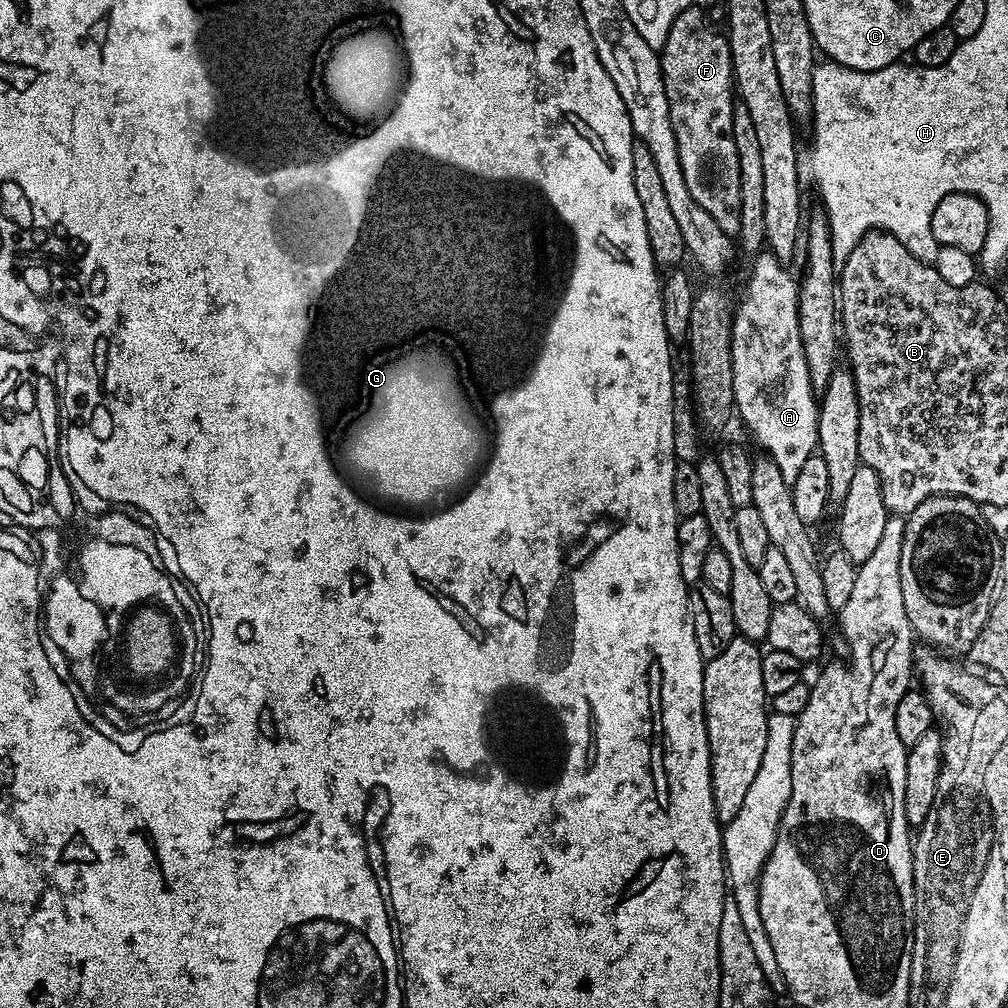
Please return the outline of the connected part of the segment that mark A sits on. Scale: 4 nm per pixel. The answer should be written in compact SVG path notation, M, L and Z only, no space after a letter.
M772 258L769 259L768 276L764 273L764 268L760 264L756 264L752 268L752 281L744 288L744 297L739 297L738 303L735 305L732 313L732 369L734 370L734 398L736 399L735 411L738 416L744 419L746 427L752 431L752 436L761 444L763 455L769 456L774 462L774 466L778 466L778 470L782 472L782 478L790 485L795 485L798 474L802 470L802 465L806 462L806 458L810 458L817 451L818 445L818 392L813 388L810 382L810 370L806 366L806 354L802 346L802 334L798 326L798 298L800 297L800 286L797 277L791 276L787 272L785 265L781 261Z

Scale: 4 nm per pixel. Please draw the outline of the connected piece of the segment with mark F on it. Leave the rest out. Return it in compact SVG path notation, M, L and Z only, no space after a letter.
M699 6L687 8L682 10L682 14L678 14L678 18L674 18L674 26L670 26L670 34L659 53L660 69L664 75L674 138L678 138L678 162L682 162L682 178L686 178L686 186L689 187L690 194L698 202L698 206L702 206L702 210L706 210L706 214L710 214L710 218L714 218L714 222L718 222L718 226L722 226L722 230L728 236L735 237L740 213L740 171L738 146L734 146L732 133L734 103L732 55L727 35L721 29L719 32L708 21L709 13L701 8Z

